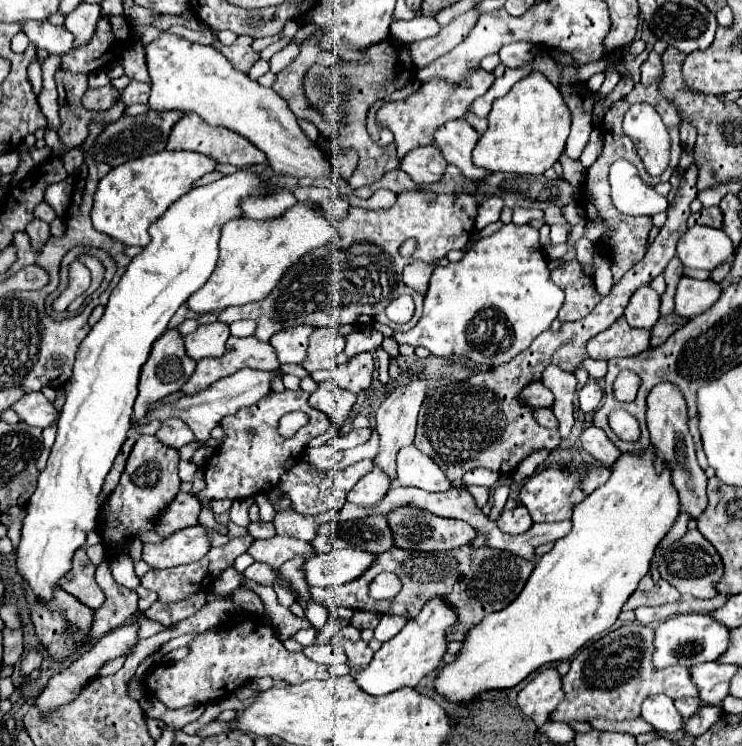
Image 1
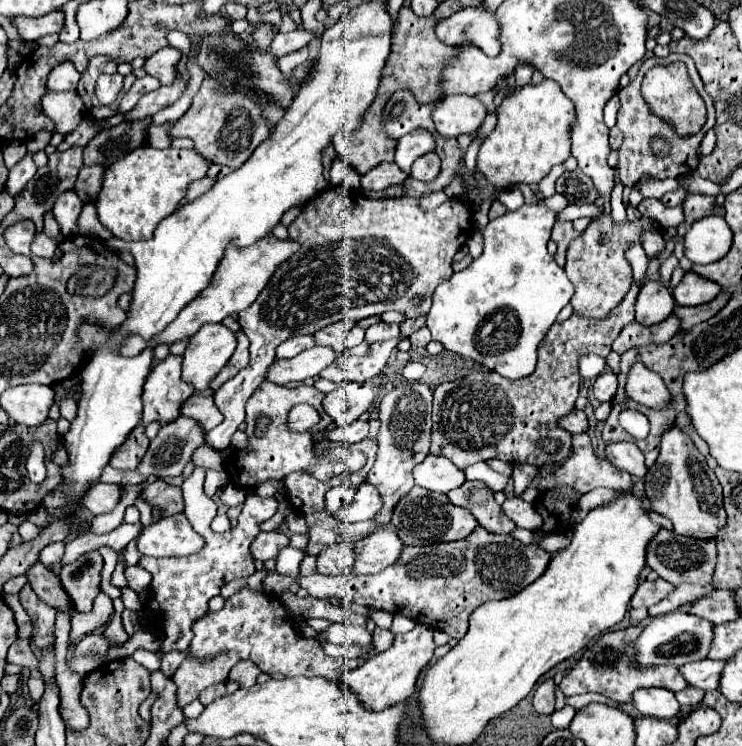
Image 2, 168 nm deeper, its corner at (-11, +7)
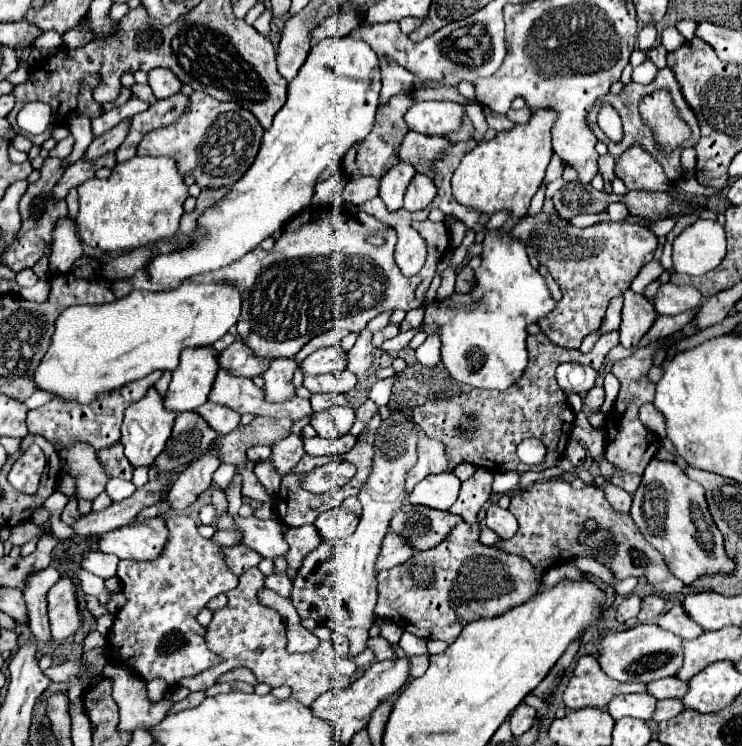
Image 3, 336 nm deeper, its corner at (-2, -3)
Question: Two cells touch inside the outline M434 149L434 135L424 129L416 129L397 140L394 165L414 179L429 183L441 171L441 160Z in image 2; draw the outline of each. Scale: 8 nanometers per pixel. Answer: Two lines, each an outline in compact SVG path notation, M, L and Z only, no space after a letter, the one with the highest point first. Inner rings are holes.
M416 129L397 140L394 165L410 174L413 162L434 149L434 135L424 129Z
M430 151L413 162L410 175L416 180L429 183L437 178L439 171L441 171L441 160L434 151Z

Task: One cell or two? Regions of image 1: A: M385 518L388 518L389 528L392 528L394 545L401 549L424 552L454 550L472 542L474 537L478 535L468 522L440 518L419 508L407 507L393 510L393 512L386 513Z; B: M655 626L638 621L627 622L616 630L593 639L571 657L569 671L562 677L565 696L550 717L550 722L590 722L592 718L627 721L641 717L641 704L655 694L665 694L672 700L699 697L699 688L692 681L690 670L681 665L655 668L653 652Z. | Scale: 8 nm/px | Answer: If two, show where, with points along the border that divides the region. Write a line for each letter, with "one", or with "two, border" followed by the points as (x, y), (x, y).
A: one
B: one

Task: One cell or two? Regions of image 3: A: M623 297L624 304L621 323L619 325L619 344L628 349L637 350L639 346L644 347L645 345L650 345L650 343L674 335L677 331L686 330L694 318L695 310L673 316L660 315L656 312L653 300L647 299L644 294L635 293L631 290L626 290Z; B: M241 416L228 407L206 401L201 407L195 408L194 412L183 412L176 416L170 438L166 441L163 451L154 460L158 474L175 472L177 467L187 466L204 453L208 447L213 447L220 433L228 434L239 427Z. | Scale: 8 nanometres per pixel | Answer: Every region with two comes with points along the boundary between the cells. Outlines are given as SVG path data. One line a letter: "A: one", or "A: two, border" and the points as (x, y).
A: two, border (659, 314), (641, 337), (638, 342), (639, 345)
B: two, border (194, 412), (207, 423), (219, 433)

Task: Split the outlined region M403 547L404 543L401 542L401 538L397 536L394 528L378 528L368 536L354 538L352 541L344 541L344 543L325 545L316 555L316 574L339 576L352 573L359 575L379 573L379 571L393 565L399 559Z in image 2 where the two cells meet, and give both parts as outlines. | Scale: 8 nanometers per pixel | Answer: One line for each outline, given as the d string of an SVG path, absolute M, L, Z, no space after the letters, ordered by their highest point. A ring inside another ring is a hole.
M392 527L378 528L358 541L354 574L369 575L393 565L403 550L404 543Z
M364 536L354 538L352 541L344 541L344 543L325 545L316 555L316 574L324 576L352 574L354 572L356 547L358 547L358 541L362 541L363 538Z

